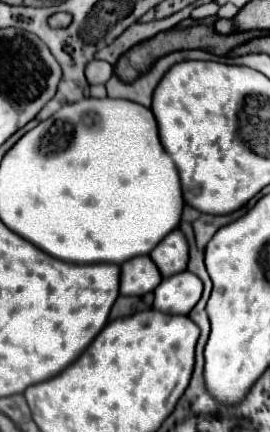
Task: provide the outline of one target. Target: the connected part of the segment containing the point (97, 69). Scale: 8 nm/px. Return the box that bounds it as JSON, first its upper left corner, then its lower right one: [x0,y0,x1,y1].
[86,59,114,85]

